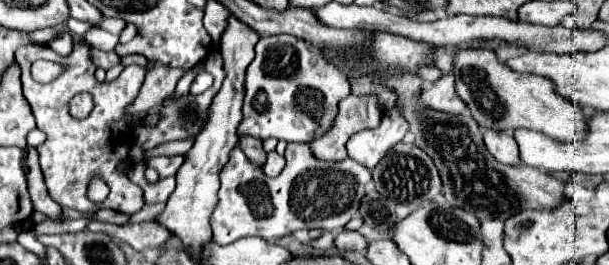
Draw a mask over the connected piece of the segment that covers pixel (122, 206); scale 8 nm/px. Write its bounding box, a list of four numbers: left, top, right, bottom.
[17,44,147,214]

